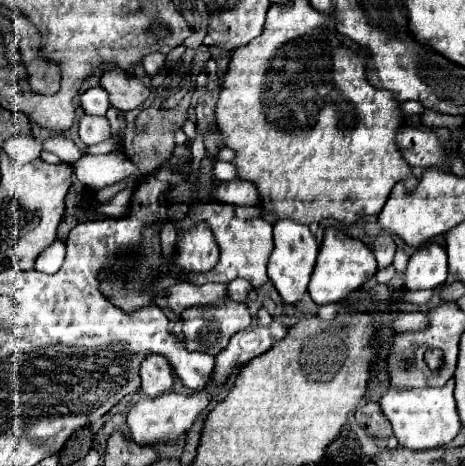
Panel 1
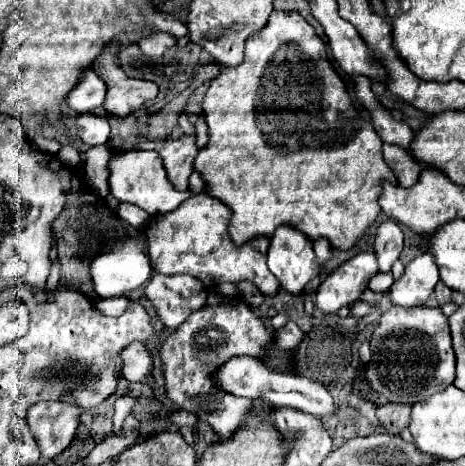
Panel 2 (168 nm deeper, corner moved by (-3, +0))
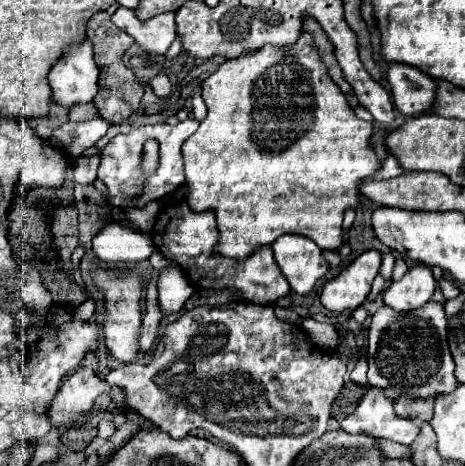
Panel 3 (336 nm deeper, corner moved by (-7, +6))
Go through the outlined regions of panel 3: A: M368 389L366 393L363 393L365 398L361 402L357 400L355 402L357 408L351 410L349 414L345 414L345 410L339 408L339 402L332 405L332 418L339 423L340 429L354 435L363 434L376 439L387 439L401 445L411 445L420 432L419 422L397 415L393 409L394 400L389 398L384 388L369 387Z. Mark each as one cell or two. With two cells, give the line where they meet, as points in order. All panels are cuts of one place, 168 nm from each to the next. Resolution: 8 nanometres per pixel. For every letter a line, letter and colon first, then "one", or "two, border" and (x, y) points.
A: one

